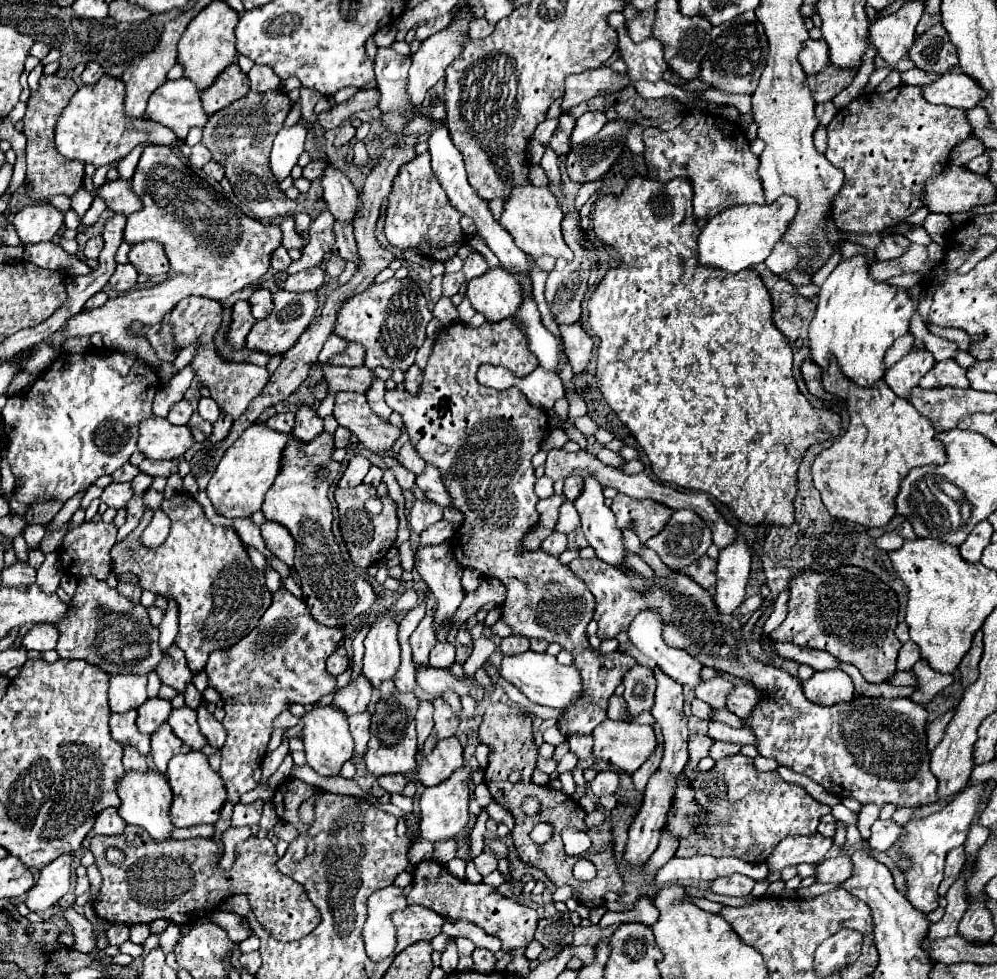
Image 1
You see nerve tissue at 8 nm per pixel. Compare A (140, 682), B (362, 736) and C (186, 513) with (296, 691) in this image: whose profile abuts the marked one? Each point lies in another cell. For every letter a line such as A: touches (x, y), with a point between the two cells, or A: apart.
A: apart
B: apart
C: touches (243, 636)

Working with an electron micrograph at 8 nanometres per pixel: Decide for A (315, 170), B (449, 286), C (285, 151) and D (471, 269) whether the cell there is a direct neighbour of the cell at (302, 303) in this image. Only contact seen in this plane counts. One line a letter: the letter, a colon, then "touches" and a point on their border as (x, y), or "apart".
A: apart
B: apart
C: apart
D: apart

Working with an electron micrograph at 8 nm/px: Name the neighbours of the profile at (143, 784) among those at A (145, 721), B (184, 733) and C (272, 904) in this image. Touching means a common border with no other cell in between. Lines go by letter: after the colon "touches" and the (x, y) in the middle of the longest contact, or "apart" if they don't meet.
A: apart
B: apart
C: touches (148, 833)

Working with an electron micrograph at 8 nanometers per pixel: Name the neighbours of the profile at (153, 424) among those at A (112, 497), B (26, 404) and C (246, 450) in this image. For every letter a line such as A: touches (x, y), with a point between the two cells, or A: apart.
A: apart
B: touches (138, 429)
C: apart

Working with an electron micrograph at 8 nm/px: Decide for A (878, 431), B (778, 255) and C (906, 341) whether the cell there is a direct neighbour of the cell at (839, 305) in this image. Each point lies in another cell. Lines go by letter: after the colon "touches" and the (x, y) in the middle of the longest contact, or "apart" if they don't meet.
A: touches (846, 375)
B: apart
C: touches (890, 346)

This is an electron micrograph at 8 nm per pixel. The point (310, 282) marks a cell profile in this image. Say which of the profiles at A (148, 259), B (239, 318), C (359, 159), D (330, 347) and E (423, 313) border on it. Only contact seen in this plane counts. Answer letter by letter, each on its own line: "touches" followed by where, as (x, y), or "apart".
A: apart
B: apart
C: apart
D: apart
E: apart

